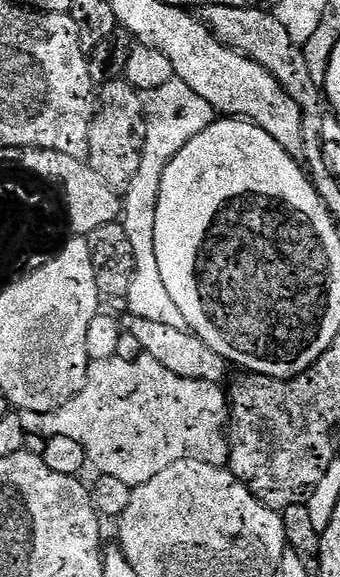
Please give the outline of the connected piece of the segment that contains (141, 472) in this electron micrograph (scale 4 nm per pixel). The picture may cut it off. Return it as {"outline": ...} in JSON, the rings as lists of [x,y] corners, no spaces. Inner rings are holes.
{"outline":[[[147,355],[134,359],[133,362],[126,362],[118,357],[110,359],[102,359],[101,361],[93,361],[88,366],[88,374],[86,375],[86,383],[82,387],[82,391],[78,391],[78,395],[74,395],[74,399],[70,399],[70,403],[66,403],[62,407],[58,407],[52,413],[39,413],[38,411],[21,410],[19,419],[21,420],[22,429],[26,431],[29,438],[47,439],[63,435],[66,439],[74,439],[74,443],[79,443],[82,451],[86,451],[88,456],[88,465],[96,468],[97,474],[105,477],[113,477],[114,479],[122,479],[122,483],[130,486],[141,485],[150,479],[154,479],[154,475],[158,475],[158,471],[166,471],[166,467],[170,467],[170,463],[178,463],[186,459],[194,459],[198,463],[210,463],[211,465],[227,466],[228,464],[228,398],[225,390],[215,381],[195,381],[194,379],[182,379],[178,375],[174,375],[172,371],[166,371],[166,367],[162,367],[162,363],[158,363],[158,359]]]}

